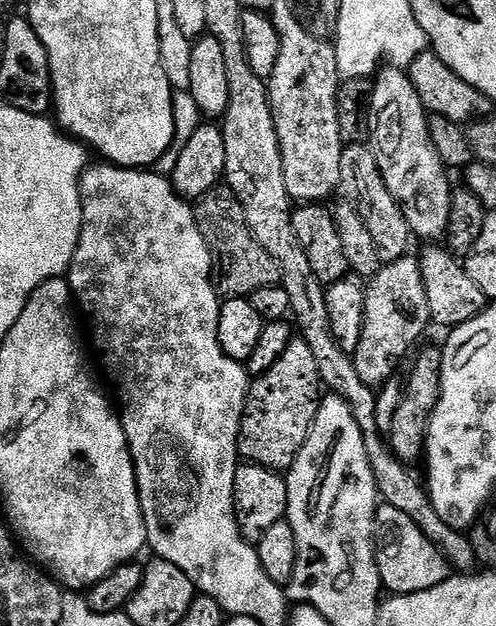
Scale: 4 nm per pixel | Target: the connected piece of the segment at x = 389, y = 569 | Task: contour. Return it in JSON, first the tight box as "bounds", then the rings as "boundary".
{"bounds":[375,503,451,595],"boundary":[[[384,503],[375,511],[375,561],[378,563],[379,577],[382,578],[384,589],[392,595],[420,593],[421,590],[429,590],[433,586],[440,585],[451,576],[450,564],[440,553],[439,548],[421,533],[417,524],[411,518],[406,517],[401,510]]]}

